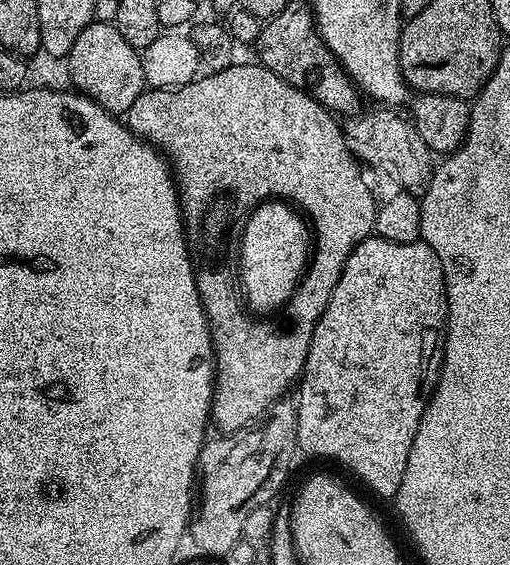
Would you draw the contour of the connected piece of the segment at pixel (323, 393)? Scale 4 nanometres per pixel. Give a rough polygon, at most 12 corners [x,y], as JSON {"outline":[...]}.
{"outline":[[423,240],[346,260],[298,379],[297,447],[395,499],[440,378]]}

